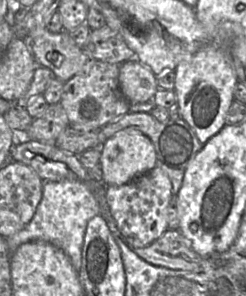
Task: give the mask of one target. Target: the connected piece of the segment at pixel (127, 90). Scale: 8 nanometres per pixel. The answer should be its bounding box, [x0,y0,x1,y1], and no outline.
[119,60,159,104]

